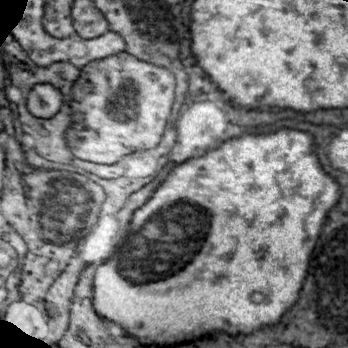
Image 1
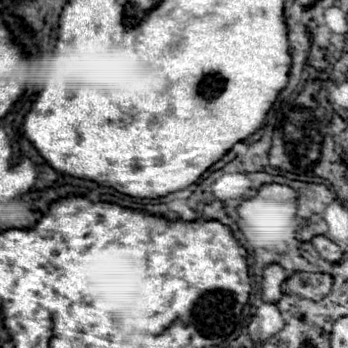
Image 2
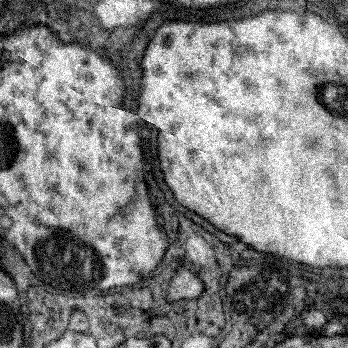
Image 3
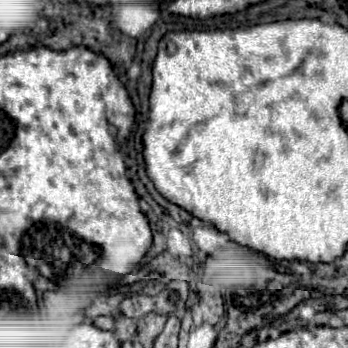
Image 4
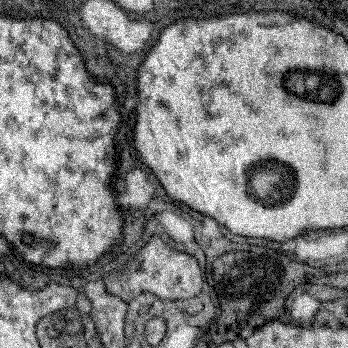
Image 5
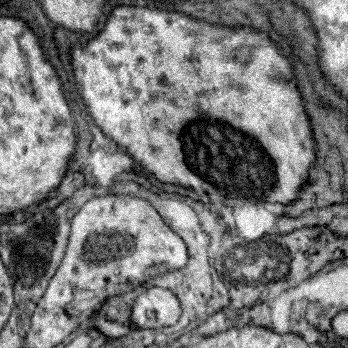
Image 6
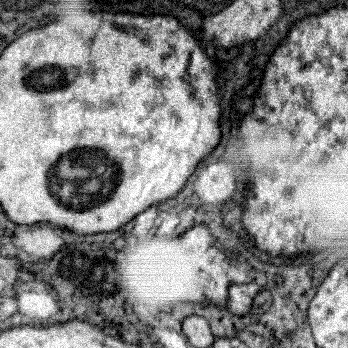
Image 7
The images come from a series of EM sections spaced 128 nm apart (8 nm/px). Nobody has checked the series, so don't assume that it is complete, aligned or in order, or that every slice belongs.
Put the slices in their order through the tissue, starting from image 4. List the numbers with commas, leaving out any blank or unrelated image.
4, 3, 2, 5, 7, 1, 6

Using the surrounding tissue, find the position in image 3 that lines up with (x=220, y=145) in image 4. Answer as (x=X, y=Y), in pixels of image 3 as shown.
(x=212, y=137)

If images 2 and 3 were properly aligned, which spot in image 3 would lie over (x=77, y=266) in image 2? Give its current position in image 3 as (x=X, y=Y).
(x=65, y=118)

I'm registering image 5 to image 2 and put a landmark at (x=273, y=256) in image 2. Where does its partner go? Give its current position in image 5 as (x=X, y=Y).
(x=128, y=291)

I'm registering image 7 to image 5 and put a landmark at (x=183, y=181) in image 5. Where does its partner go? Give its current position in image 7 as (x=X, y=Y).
(x=164, y=181)

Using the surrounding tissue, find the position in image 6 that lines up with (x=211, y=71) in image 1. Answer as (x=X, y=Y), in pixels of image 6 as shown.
(x=66, y=183)

